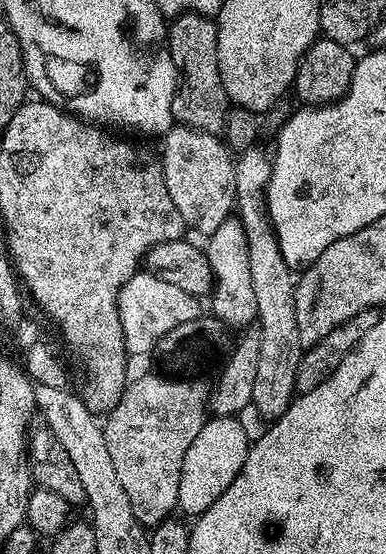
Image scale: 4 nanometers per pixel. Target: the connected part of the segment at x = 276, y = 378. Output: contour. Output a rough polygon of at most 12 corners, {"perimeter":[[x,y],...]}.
{"perimeter":[[235,161],[260,330],[252,404],[267,421],[295,395],[303,344],[295,277],[268,218],[272,163]]}

